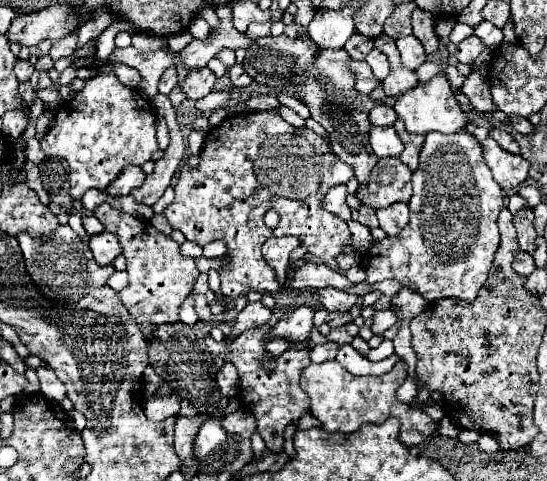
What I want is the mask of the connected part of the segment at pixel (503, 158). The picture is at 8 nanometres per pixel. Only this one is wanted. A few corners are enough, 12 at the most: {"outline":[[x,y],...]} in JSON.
{"outline":[[491,137],[483,159],[501,189],[527,179],[529,163],[503,151]]}

